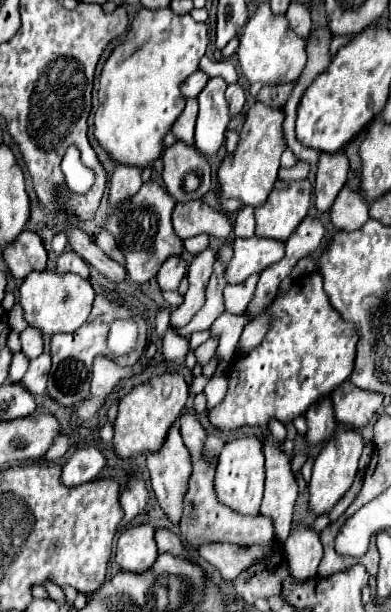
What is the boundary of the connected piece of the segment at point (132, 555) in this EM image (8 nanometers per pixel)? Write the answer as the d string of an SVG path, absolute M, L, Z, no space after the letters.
M133 525L121 531L115 547L115 561L123 571L145 573L155 559L155 529L151 525Z

